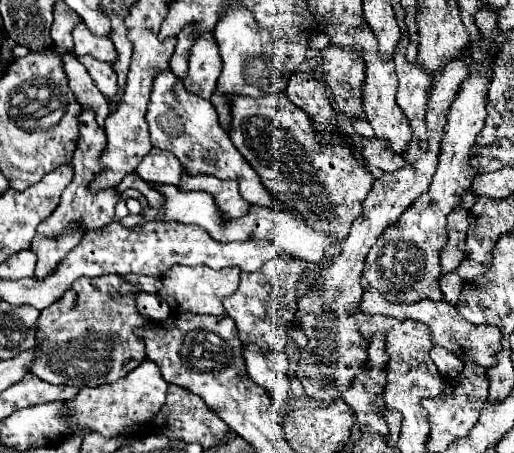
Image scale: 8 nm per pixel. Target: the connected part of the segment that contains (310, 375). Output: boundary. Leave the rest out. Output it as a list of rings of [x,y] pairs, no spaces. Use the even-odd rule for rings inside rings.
[[[465,47],[465,49],[461,49],[461,55],[449,59],[449,63],[445,63],[445,67],[441,67],[433,75],[433,91],[431,91],[427,115],[425,115],[427,132],[429,132],[428,149],[426,151],[421,149],[421,141],[417,137],[413,137],[409,141],[405,155],[401,155],[407,165],[397,171],[383,173],[373,183],[369,195],[365,197],[363,213],[353,221],[351,233],[345,239],[343,253],[339,257],[335,257],[319,273],[317,283],[323,287],[323,291],[319,295],[309,291],[297,301],[295,323],[299,327],[303,327],[305,335],[309,337],[309,345],[305,349],[301,349],[301,365],[305,365],[305,367],[297,369],[297,379],[301,379],[305,393],[317,401],[329,403],[333,399],[339,399],[343,395],[343,391],[347,391],[351,387],[353,379],[359,373],[361,363],[367,359],[367,343],[361,339],[359,327],[355,325],[355,319],[351,317],[353,313],[359,313],[357,303],[361,301],[361,295],[363,295],[363,287],[361,287],[363,261],[365,261],[369,249],[373,247],[373,243],[377,243],[379,235],[389,225],[393,225],[401,217],[401,213],[421,193],[425,193],[429,189],[429,183],[437,169],[437,157],[440,155],[440,145],[449,107],[455,101],[455,97],[461,89],[461,83],[465,83],[469,79],[467,59],[469,59],[469,55],[467,55],[467,47]]]

